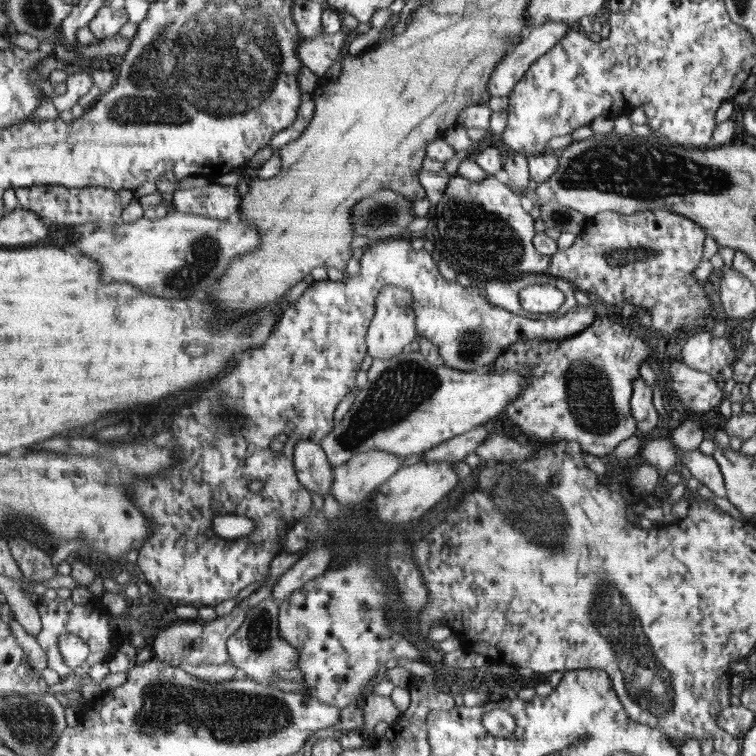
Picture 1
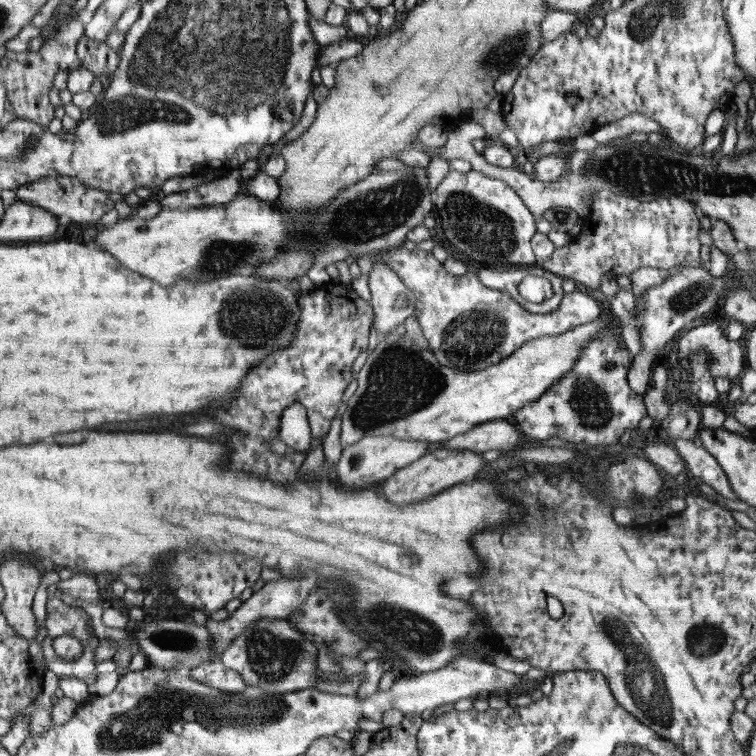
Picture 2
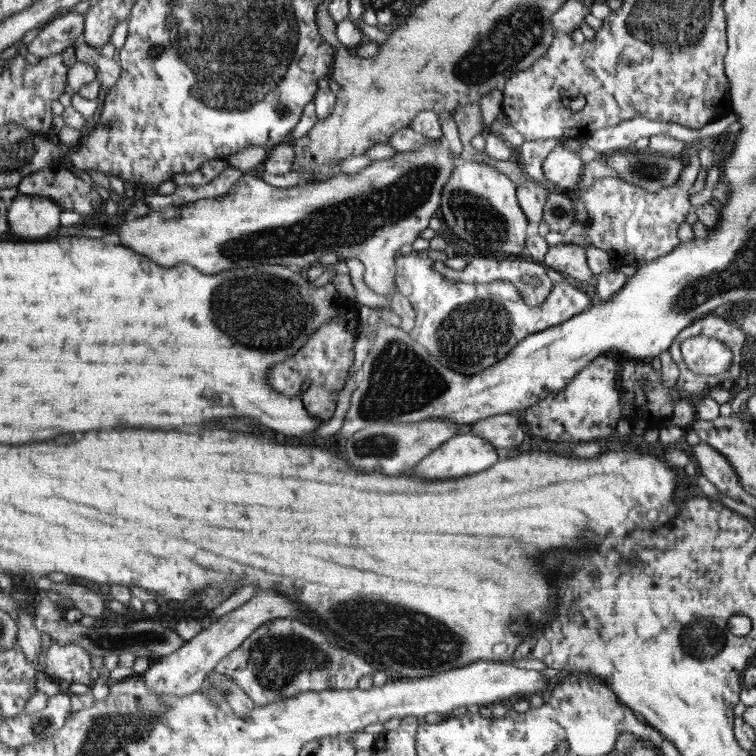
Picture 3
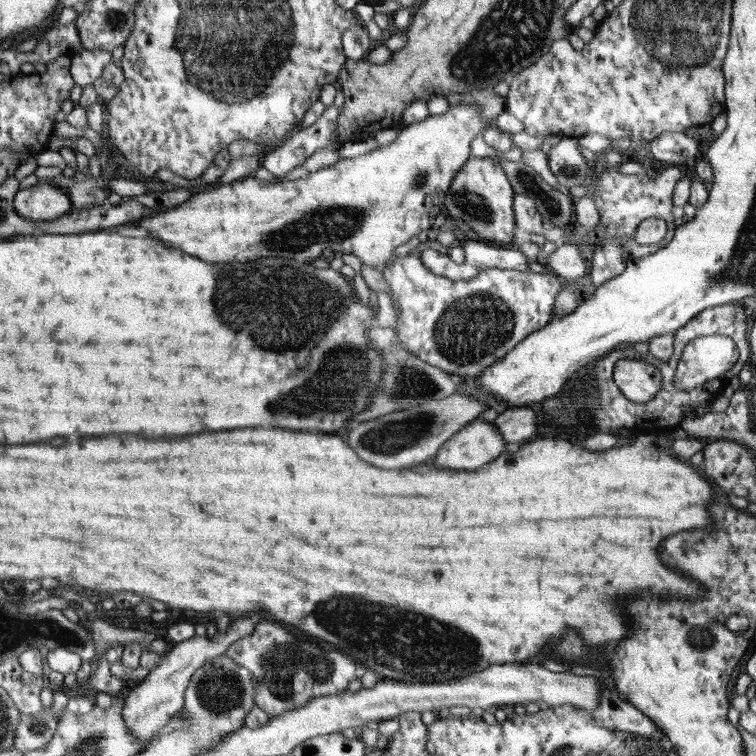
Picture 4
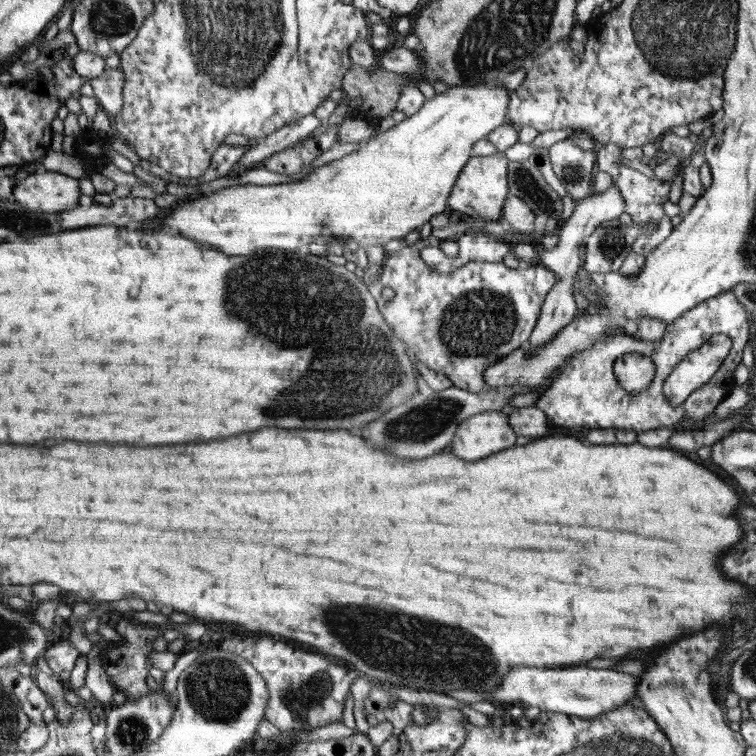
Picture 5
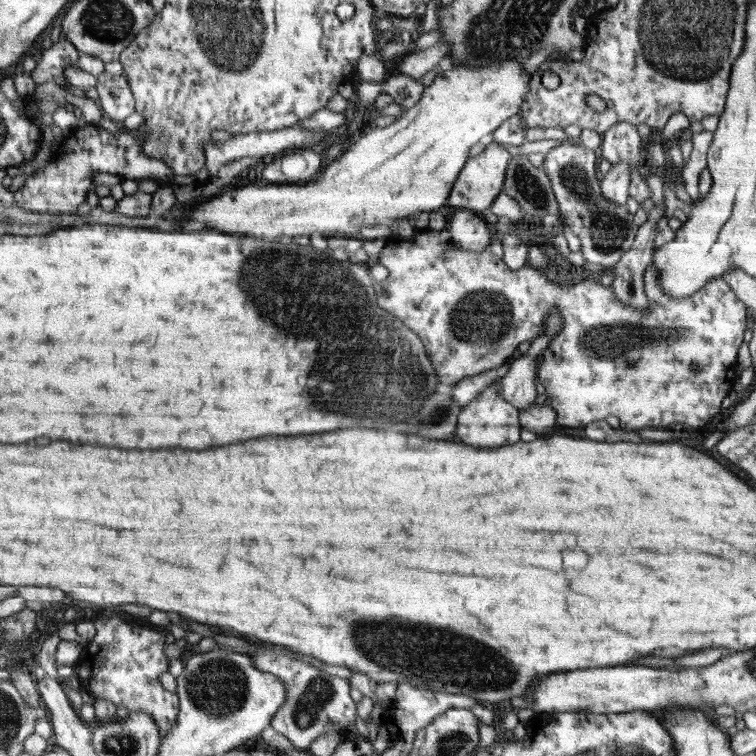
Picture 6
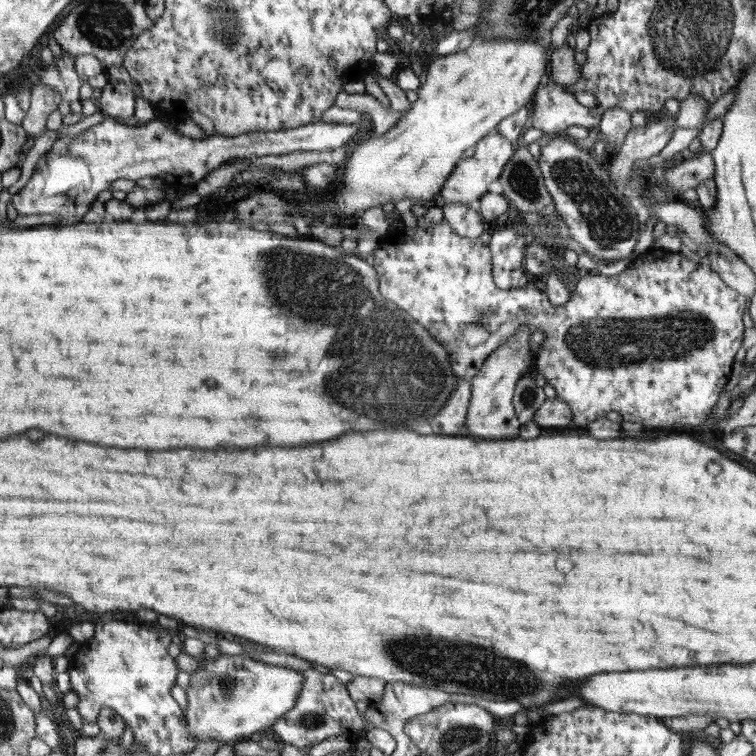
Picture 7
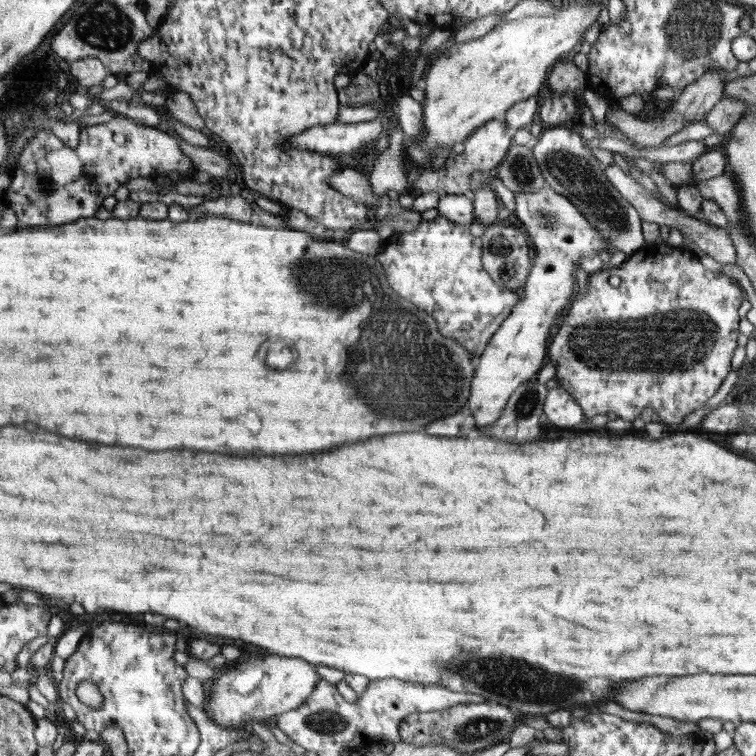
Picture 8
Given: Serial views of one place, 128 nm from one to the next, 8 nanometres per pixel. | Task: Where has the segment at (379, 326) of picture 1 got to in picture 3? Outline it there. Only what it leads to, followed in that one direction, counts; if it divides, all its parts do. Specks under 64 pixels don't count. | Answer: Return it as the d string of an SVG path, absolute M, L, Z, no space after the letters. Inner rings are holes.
M444 136L438 138L439 143L436 144L436 146L434 146L433 140L434 139L426 139L425 146L420 148L420 150L416 150L416 152L397 152L397 154L394 154L390 159L386 158L372 161L372 164L366 166L366 168L361 169L357 173L336 173L324 180L318 179L317 181L298 183L298 185L289 188L277 188L267 184L261 177L258 177L254 173L244 173L240 175L239 179L224 196L216 199L200 199L178 207L168 206L163 211L151 211L145 217L131 217L120 225L120 227L115 230L115 233L120 237L120 244L134 249L138 254L146 255L148 258L154 260L154 262L162 264L162 266L171 267L178 263L185 262L196 266L197 269L201 270L203 273L204 270L206 270L206 274L218 274L225 270L238 268L238 266L242 266L242 264L244 264L244 266L254 266L254 264L282 264L282 266L290 267L292 270L298 272L302 270L302 268L305 270L309 266L317 264L322 254L334 252L341 260L358 258L365 266L364 282L371 290L376 292L376 294L386 297L386 294L390 292L390 294L395 295L395 293L400 293L396 285L396 257L400 254L400 250L403 248L404 244L412 245L414 240L418 238L418 234L420 234L424 228L428 228L430 218L436 216L436 210L441 208L440 196L443 196L442 188L445 188L446 182L449 181L458 163L454 160L454 154L450 152L450 146L444 143Z

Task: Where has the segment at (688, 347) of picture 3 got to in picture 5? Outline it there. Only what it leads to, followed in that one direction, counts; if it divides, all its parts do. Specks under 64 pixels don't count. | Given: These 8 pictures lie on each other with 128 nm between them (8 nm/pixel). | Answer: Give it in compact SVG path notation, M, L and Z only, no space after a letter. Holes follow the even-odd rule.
M714 334L701 348L687 354L685 360L669 374L665 381L666 400L671 404L682 404L690 393L706 385L719 369L732 346L730 337Z

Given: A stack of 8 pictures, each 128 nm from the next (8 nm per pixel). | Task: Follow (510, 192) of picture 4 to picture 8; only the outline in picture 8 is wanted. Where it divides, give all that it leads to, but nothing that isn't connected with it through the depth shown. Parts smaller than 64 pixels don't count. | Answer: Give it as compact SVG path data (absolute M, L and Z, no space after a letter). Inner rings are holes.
M494 119L485 122L478 129L473 130L472 134L464 142L464 152L462 154L454 154L452 158L447 160L445 166L439 170L422 171L421 175L412 182L407 188L407 192L415 198L424 192L438 192L439 194L465 194L470 186L470 174L474 171L485 172L485 175L493 174L499 164L506 158L510 146L513 144L513 133L510 126L507 125L505 119Z

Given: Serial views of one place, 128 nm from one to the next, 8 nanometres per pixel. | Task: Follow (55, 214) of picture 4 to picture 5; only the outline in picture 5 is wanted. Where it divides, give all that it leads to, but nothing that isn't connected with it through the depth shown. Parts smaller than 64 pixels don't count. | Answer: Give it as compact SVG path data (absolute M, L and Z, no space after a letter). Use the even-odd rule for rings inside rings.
M39 171L21 176L13 192L15 200L23 209L53 213L72 210L78 206L80 188L78 179L61 172Z

